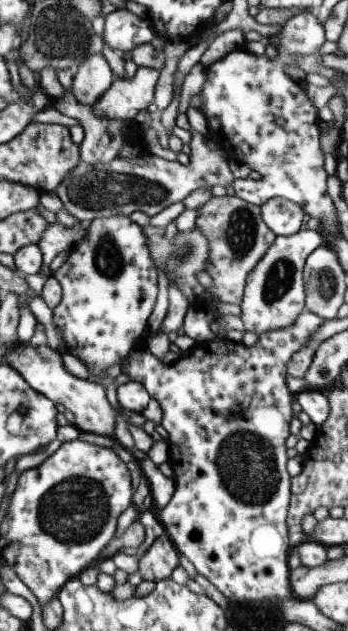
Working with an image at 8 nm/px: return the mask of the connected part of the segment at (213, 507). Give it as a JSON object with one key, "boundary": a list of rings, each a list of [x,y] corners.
{"boundary":[[[303,310],[294,324],[290,328],[275,330],[274,332],[265,332],[258,334],[258,340],[252,347],[245,347],[241,343],[233,343],[225,338],[221,341],[204,340],[198,344],[183,357],[178,357],[176,361],[170,364],[163,364],[154,355],[151,355],[148,350],[141,349],[126,355],[121,359],[121,373],[128,376],[129,381],[141,384],[144,390],[148,392],[150,398],[156,399],[162,411],[160,423],[157,426],[163,435],[168,446],[168,458],[166,463],[172,469],[172,478],[175,481],[175,490],[171,495],[168,503],[159,511],[158,518],[165,534],[169,536],[173,546],[177,549],[180,555],[184,555],[194,566],[197,573],[206,578],[220,593],[224,594],[229,600],[241,601],[247,600],[268,600],[291,597],[292,592],[289,589],[289,567],[287,558],[290,550],[288,545],[288,534],[286,529],[286,515],[290,499],[290,476],[286,472],[286,457],[285,441],[290,435],[289,423],[292,420],[294,412],[291,409],[291,404],[294,401],[294,394],[290,393],[284,384],[284,375],[286,363],[288,359],[296,351],[303,347],[308,347],[306,339],[310,332],[314,332],[323,322],[321,318],[314,316],[307,310]]]}

